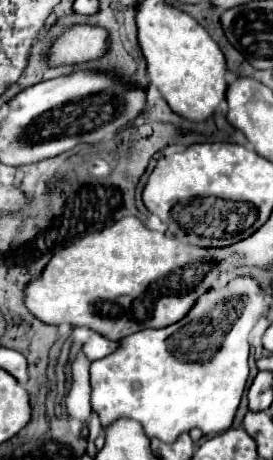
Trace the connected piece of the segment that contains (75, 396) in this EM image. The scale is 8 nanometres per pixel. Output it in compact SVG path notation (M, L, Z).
M79 355L73 363L73 385L67 395L67 413L81 421L81 433L87 435L87 419L91 413L91 405L89 405L89 363L85 355Z

